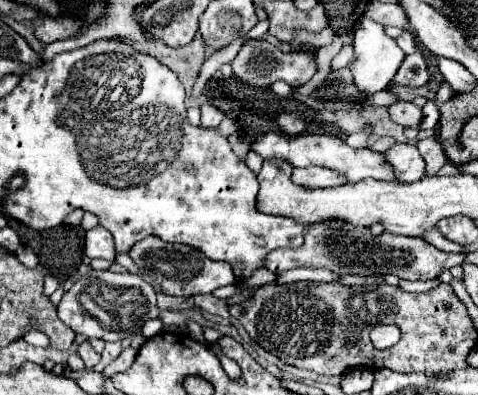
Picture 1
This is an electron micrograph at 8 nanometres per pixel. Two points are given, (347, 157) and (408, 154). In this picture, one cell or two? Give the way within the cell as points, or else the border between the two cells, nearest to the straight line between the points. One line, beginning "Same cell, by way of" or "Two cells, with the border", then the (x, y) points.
Two cells, with the border (385, 153), (386, 161), (389, 161), (390, 165), (393, 165), (394, 173), (396, 174), (398, 181)

